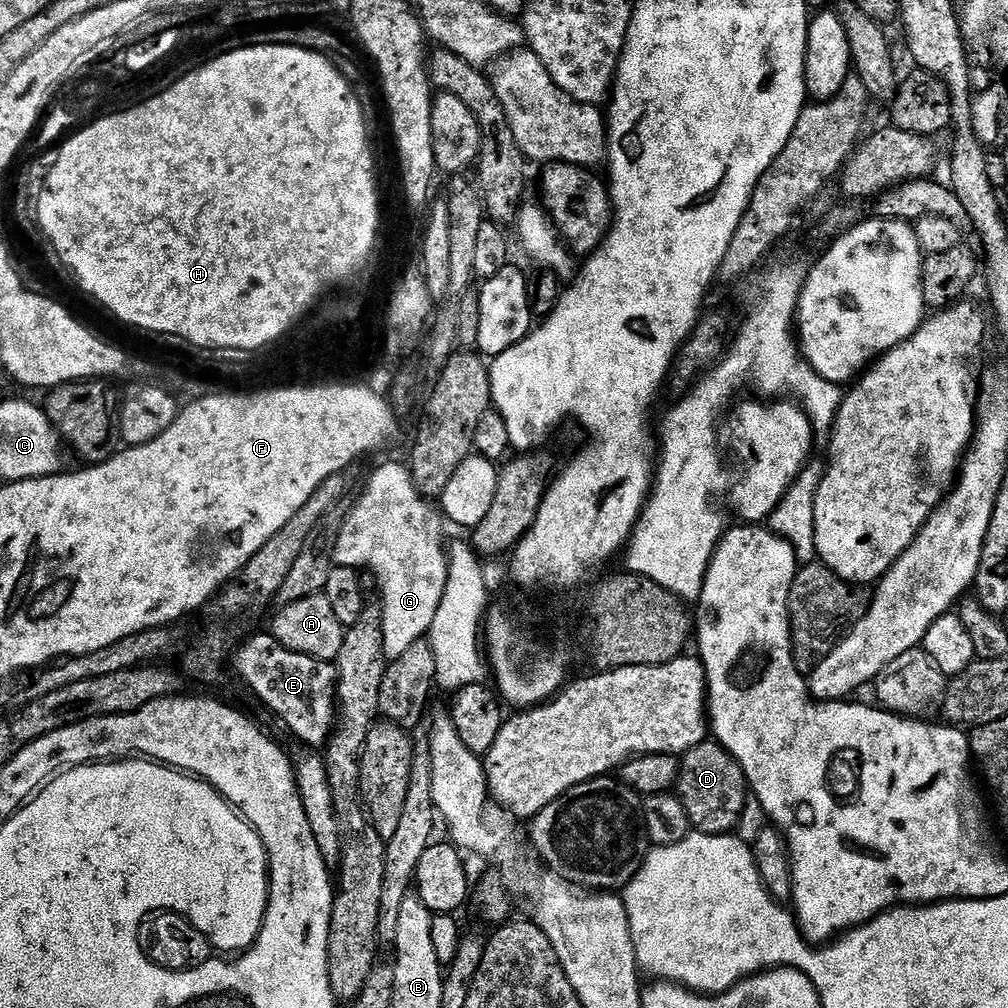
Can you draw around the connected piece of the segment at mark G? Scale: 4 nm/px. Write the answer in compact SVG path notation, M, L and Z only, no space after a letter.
M384 464L381 466L380 469L377 470L376 473L373 474L372 481L370 481L368 484L368 493L366 493L365 496L362 497L361 500L357 502L356 506L352 510L352 513L350 513L349 516L345 518L344 525L341 526L340 533L338 533L336 536L336 560L335 560L335 563L337 565L347 566L350 568L355 568L357 570L365 570L364 568L369 568L369 570L372 571L374 575L376 575L376 580L378 583L380 583L380 592L382 595L384 595L384 596L380 595L382 597L382 603L383 603L383 607L384 607L384 621L382 622L382 634L385 635L385 642L390 642L390 646L392 646L392 640L394 640L394 648L402 648L402 650L410 650L410 646L414 646L414 642L418 642L419 640L425 639L425 637L427 637L429 635L429 633L431 633L432 623L434 622L435 615L438 612L439 604L443 600L443 594L444 594L444 591L446 590L446 586L447 586L450 560L448 560L447 554L444 553L444 524L446 525L446 520L445 520L445 517L442 515L441 509L439 507L437 507L437 505L435 508L435 506L432 504L435 504L435 503L433 503L433 501L431 499L429 499L429 497L424 496L423 493L420 492L420 489L416 487L416 484L413 480L412 473L411 473L411 471L409 471L409 469L407 467L405 467L405 465L403 468L403 466L400 464Z

